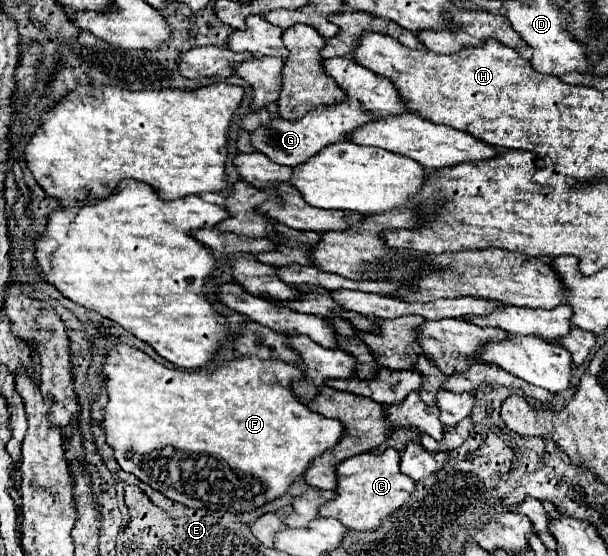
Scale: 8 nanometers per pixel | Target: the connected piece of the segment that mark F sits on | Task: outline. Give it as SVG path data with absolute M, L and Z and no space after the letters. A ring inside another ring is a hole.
M112 344L106 348L106 360L102 366L104 382L106 382L106 394L108 394L108 404L104 408L104 418L100 422L100 428L106 432L106 444L112 448L116 462L124 472L134 474L140 482L148 484L150 488L162 492L166 498L180 502L188 508L206 508L206 510L234 510L234 512L248 512L258 506L264 506L266 502L282 496L290 484L294 482L296 476L302 476L306 466L318 458L322 452L326 452L330 446L338 442L342 436L342 424L338 420L328 420L322 414L316 414L308 410L304 404L298 402L298 398L292 394L290 382L300 380L302 372L286 362L278 360L260 360L256 356L240 356L224 366L216 368L198 368L198 370L178 370L178 368L166 368L158 362L154 362L148 354L130 348L126 344Z

